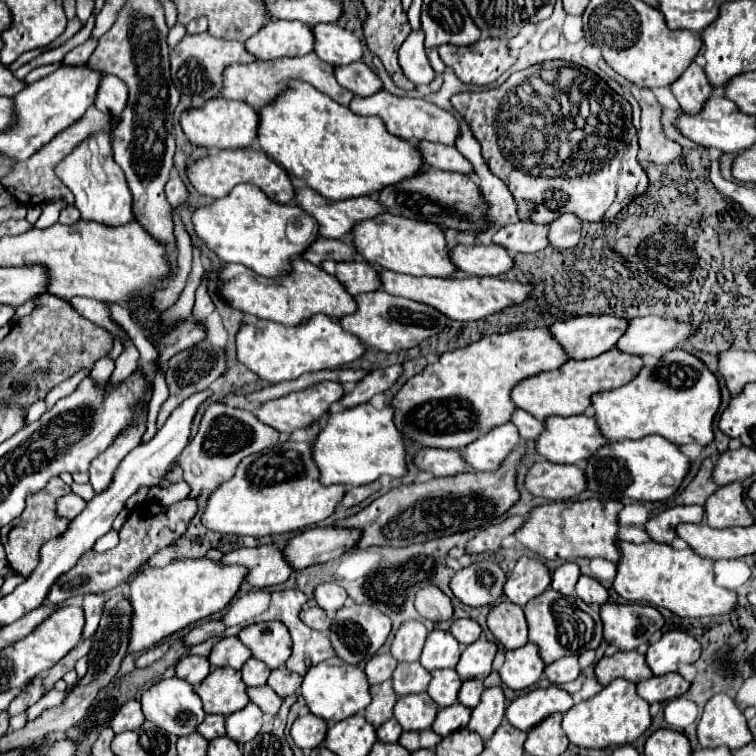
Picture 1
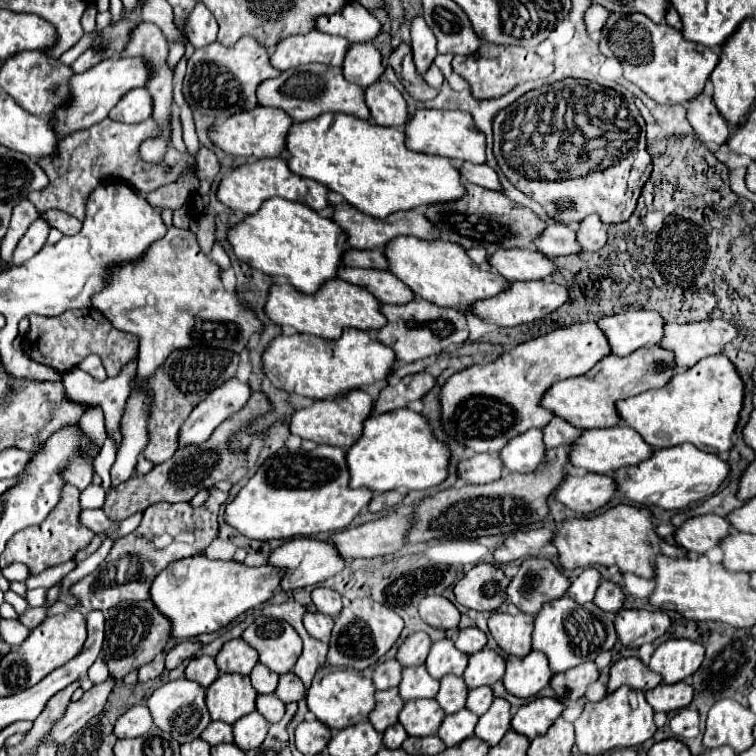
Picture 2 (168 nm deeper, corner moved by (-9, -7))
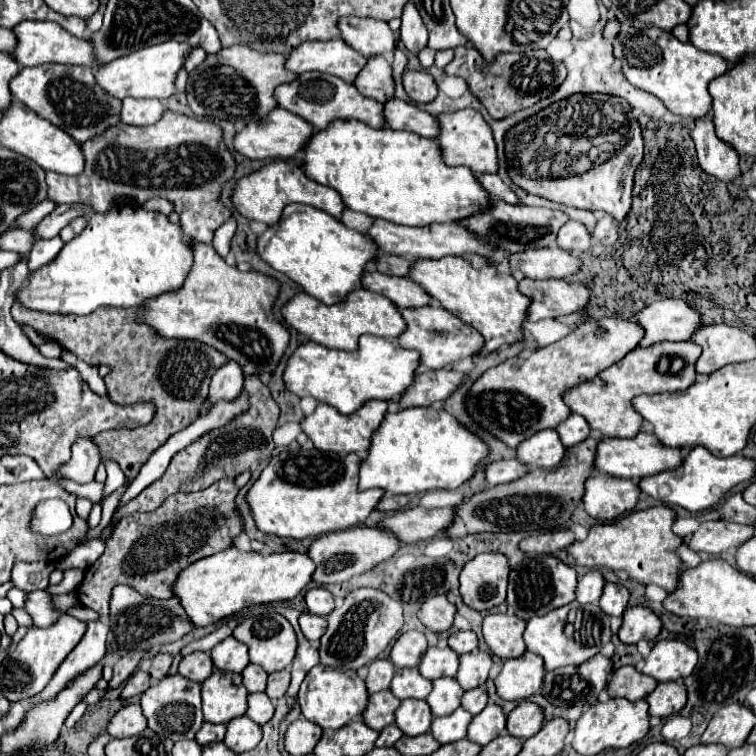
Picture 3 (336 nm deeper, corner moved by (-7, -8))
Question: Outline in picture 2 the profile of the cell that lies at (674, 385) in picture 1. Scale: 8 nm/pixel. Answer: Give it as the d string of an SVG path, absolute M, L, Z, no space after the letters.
M725 355L701 359L683 373L675 373L661 389L651 389L641 395L617 401L619 417L645 439L653 449L665 449L679 443L691 443L701 451L725 455L731 447L739 411L743 403L743 381L735 365Z

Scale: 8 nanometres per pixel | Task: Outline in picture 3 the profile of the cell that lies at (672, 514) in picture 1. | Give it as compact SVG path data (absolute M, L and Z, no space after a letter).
M725 520L701 522L697 532L689 540L689 548L695 552L705 552L711 558L721 552L727 552L729 548L741 546L753 534L753 526L741 526Z

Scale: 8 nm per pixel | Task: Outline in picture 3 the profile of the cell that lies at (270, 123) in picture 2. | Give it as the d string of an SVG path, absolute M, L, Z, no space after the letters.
M275 108L265 120L249 126L249 130L243 130L235 136L235 150L251 160L265 160L265 158L287 160L293 158L297 152L301 152L311 136L313 136L313 126L309 122L305 122L303 118L295 116L285 108Z

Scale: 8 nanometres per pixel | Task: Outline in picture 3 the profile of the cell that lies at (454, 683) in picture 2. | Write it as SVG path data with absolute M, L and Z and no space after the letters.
M439 678L433 682L433 690L427 696L427 704L433 710L433 716L449 716L461 706L463 688L455 678Z

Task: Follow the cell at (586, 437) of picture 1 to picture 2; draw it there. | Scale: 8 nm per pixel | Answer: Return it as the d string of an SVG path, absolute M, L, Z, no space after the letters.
M615 425L615 427L605 427L605 429L585 429L577 437L577 441L571 443L569 449L569 461L575 467L581 467L591 473L613 473L619 467L625 465L635 465L639 461L645 461L653 449L645 445L639 433L629 429L627 425Z

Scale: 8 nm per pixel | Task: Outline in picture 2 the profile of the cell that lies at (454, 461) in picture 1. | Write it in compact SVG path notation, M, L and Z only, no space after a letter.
M469 455L459 461L457 465L459 479L477 485L477 483L491 483L503 475L503 465L497 455Z

